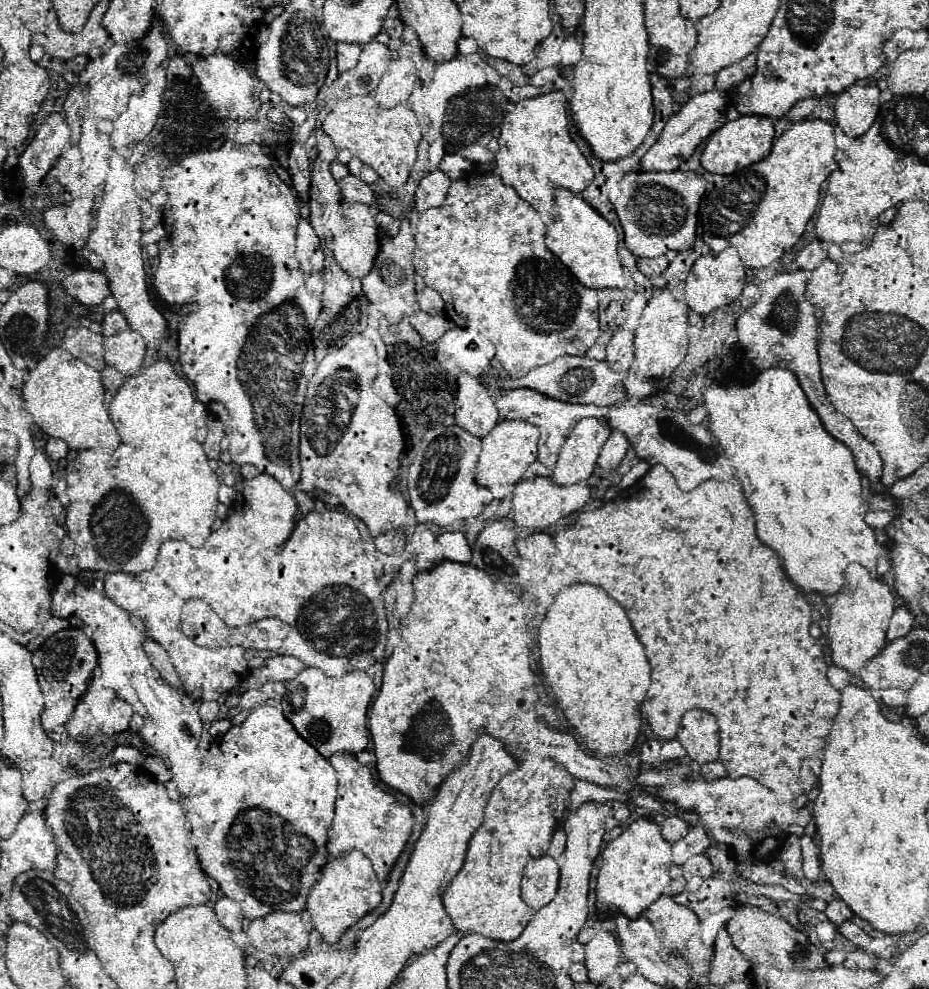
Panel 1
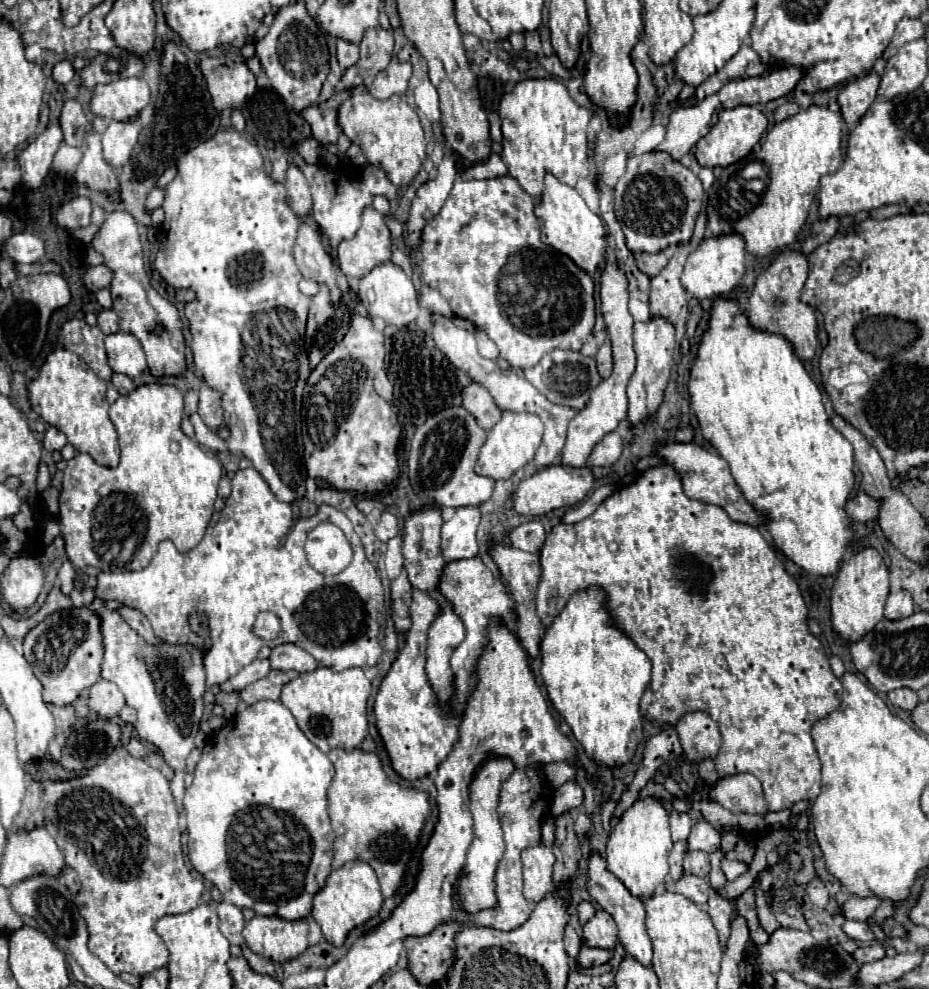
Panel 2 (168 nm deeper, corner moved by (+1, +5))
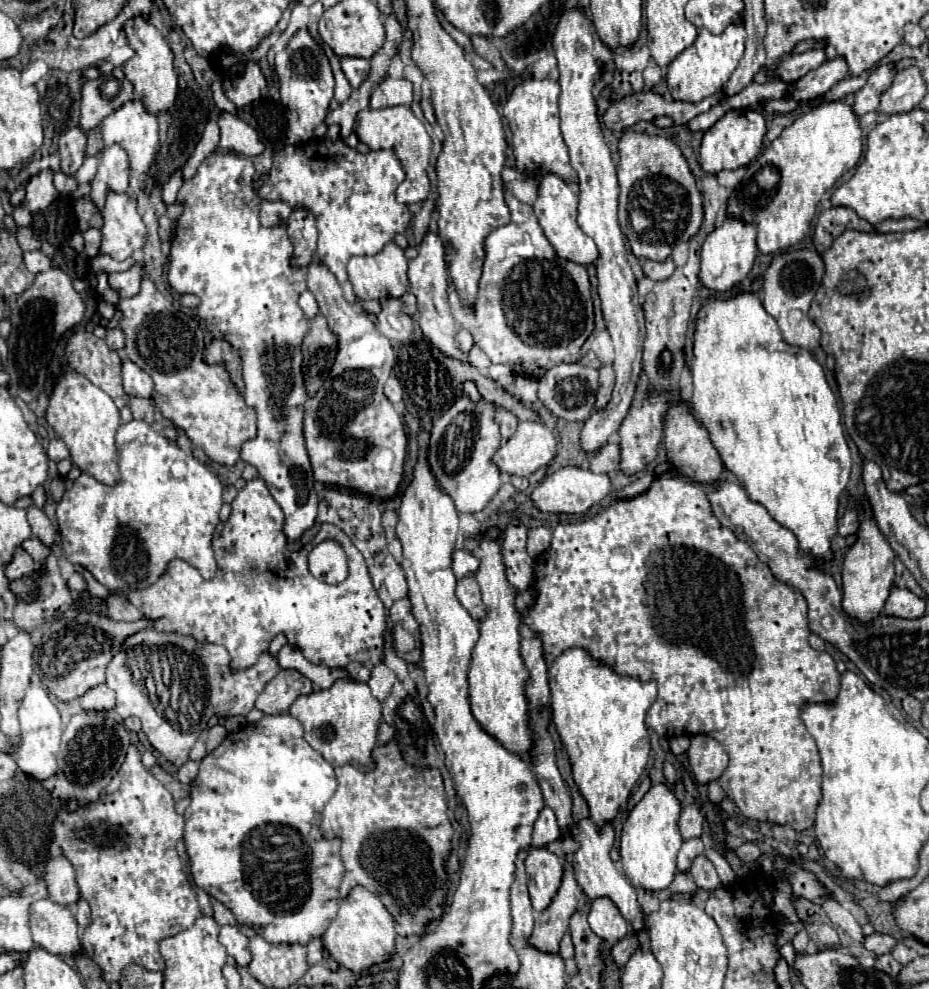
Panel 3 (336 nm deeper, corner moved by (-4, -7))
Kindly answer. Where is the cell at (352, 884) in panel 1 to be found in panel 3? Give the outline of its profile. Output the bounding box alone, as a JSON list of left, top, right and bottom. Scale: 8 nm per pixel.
[323,886,395,972]

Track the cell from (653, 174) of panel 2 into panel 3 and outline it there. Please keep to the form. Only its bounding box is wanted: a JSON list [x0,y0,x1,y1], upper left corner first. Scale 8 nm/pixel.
[619,132,703,262]

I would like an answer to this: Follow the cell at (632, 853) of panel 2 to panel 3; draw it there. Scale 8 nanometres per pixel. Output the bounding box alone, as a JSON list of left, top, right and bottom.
[621,784,683,892]

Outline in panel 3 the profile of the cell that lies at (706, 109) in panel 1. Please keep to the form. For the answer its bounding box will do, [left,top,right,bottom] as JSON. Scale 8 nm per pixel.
[787,58,847,102]

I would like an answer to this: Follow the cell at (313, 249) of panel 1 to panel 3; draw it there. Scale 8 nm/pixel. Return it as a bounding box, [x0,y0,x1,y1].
[303,258,407,500]

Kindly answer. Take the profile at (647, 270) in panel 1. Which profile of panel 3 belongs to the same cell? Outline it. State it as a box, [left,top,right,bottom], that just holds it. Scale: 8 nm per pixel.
[641,258,675,282]

